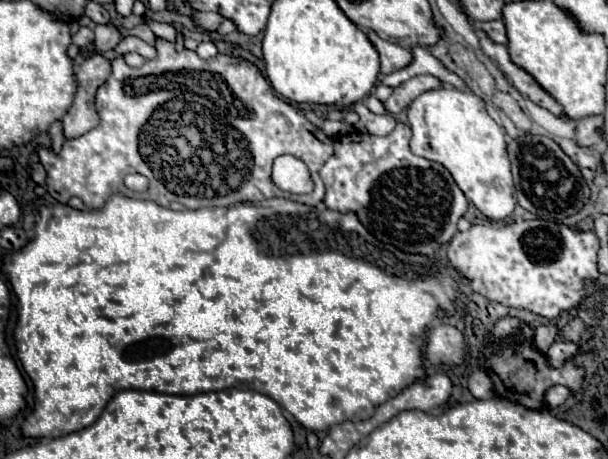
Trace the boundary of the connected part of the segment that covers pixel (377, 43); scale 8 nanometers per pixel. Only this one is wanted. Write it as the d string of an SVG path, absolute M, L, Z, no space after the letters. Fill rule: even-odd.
M367 29L365 35L369 37L369 41L373 43L373 47L377 49L377 53L379 53L379 57L381 57L381 73L383 73L383 75L393 73L393 71L397 71L397 69L403 69L405 65L411 63L413 55L411 55L409 49L377 37L371 29Z

